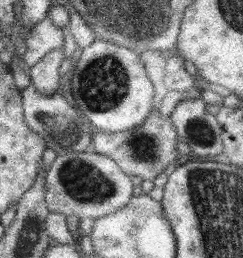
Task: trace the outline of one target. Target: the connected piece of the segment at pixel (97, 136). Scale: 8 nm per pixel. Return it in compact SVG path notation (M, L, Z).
M153 111L143 122L132 130L124 132L94 131L92 135L93 152L103 154L114 162L130 176L138 176L143 181L154 181L164 169L172 169L178 166L177 158L180 150L177 144L180 142L176 127L170 117L162 117L159 111Z

